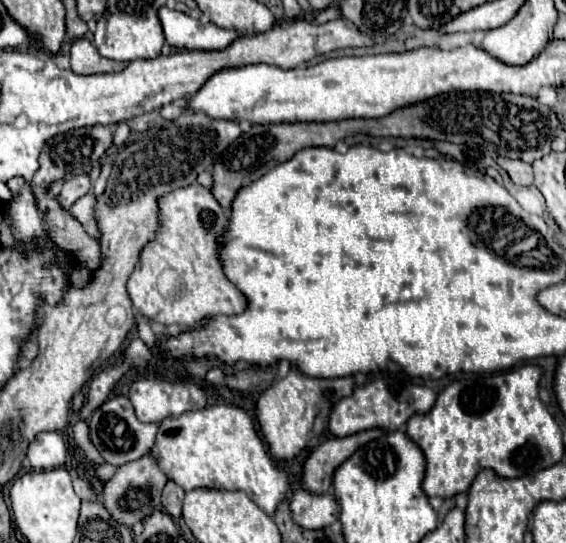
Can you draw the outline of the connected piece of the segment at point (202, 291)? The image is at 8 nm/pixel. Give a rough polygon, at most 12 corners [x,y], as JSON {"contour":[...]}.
{"contour":[[207,188],[161,198],[127,282],[135,310],[181,330],[241,314],[219,260],[229,220]]}

